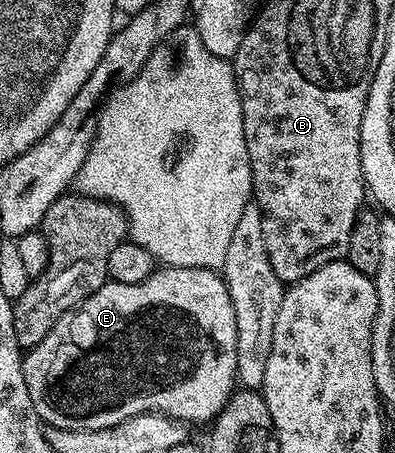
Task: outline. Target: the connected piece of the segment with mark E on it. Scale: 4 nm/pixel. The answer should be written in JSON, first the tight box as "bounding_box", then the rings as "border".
{"bounding_box":[21,266,238,430],"border":[[[161,266],[154,270],[143,282],[124,284],[123,282],[107,282],[95,294],[72,308],[55,322],[55,326],[34,348],[24,353],[21,361],[23,378],[27,382],[27,394],[31,394],[33,408],[37,417],[49,428],[63,430],[103,430],[113,428],[132,416],[144,412],[156,412],[163,416],[170,416],[172,420],[183,420],[186,425],[205,424],[216,420],[223,406],[231,398],[231,394],[238,387],[237,355],[235,354],[235,306],[231,306],[231,294],[225,285],[224,275],[212,268],[171,268]]]}

